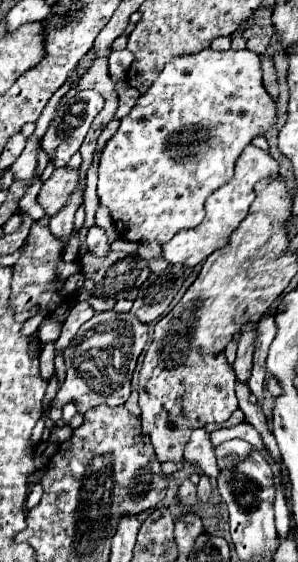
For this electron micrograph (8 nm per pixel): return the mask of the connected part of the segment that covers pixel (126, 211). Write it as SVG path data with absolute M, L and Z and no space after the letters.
M206 48L200 54L188 54L188 56L178 56L172 62L168 62L164 66L164 70L160 72L160 76L154 80L154 84L140 94L140 98L136 100L136 106L130 110L128 116L122 118L118 132L106 142L102 154L100 154L100 172L98 172L98 198L100 204L106 206L110 210L110 216L114 220L116 232L120 238L128 240L128 242L168 242L178 230L184 228L194 228L202 222L204 218L204 202L206 198L218 190L222 184L226 184L232 174L234 174L234 164L240 156L240 152L256 138L256 136L264 136L268 130L272 130L276 124L276 104L274 100L268 96L264 84L262 84L262 70L260 70L260 56L250 52L250 50L212 50Z

